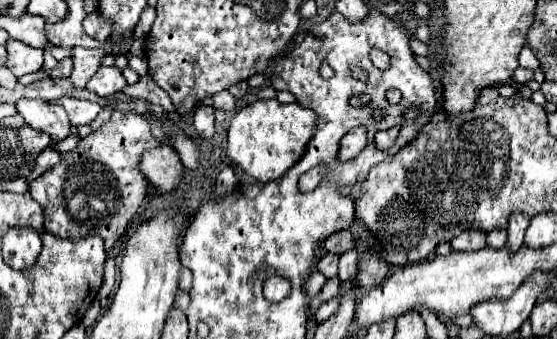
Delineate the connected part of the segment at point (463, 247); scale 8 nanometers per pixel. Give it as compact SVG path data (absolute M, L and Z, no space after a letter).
M462 232L450 242L452 250L466 252L466 250L480 250L486 246L486 232Z

